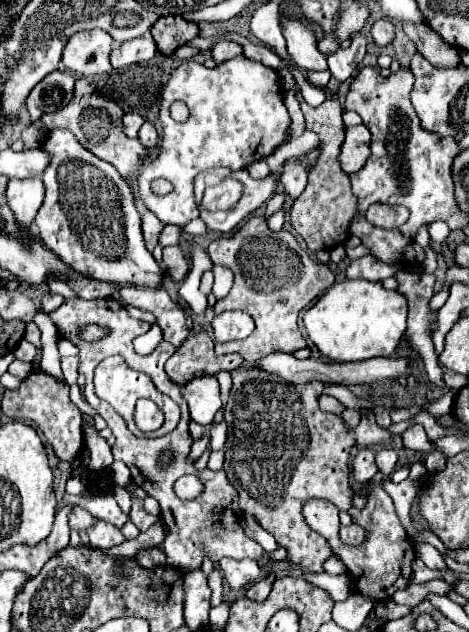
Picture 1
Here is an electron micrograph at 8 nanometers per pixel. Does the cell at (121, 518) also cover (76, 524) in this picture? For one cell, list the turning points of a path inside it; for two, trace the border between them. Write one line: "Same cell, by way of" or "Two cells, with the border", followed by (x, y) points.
Two cells, with the border (76, 504), (80, 508), (85, 508), (88, 512), (90, 512), (90, 514), (93, 514), (95, 517), (98, 517), (99, 521)

